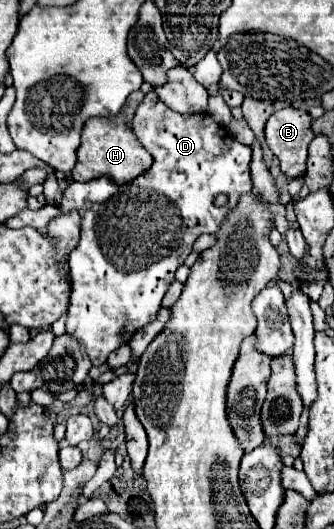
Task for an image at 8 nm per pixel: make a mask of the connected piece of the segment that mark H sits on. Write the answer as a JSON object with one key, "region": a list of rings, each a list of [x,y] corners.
{"region":[[[141,90],[131,93],[124,105],[124,111],[114,121],[94,117],[84,125],[82,145],[78,147],[78,161],[72,169],[74,181],[90,181],[90,179],[98,179],[98,177],[108,177],[112,183],[124,185],[124,183],[130,183],[132,179],[136,179],[138,175],[142,175],[152,165],[152,155],[148,155],[148,151],[140,145],[136,135],[126,125],[126,121],[133,119],[144,96],[145,94]]]}

